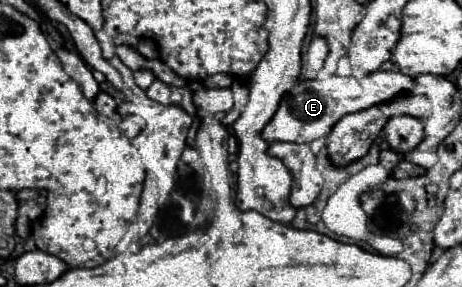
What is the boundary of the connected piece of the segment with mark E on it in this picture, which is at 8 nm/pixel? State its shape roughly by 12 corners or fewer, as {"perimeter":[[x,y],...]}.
{"perimeter":[[413,77],[301,79],[263,129],[273,141],[327,137],[347,113],[411,91]]}

